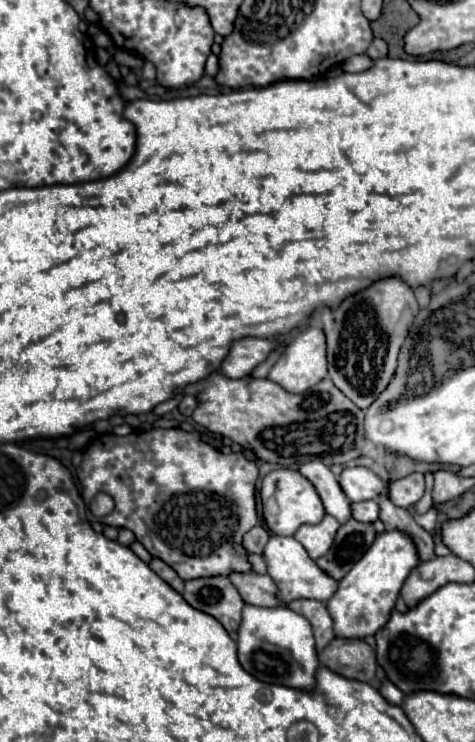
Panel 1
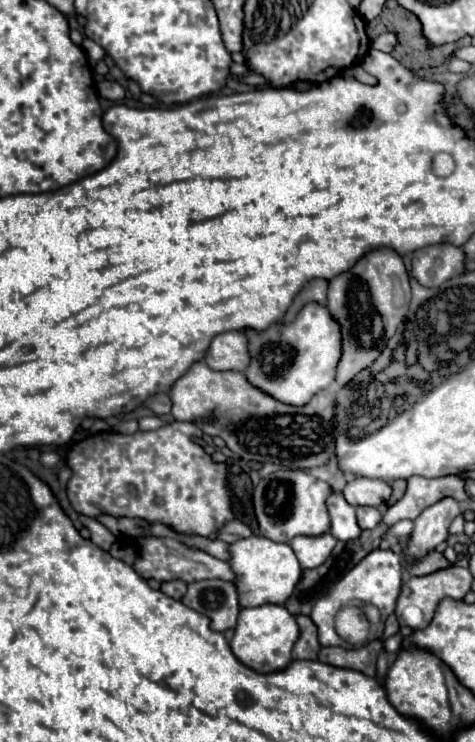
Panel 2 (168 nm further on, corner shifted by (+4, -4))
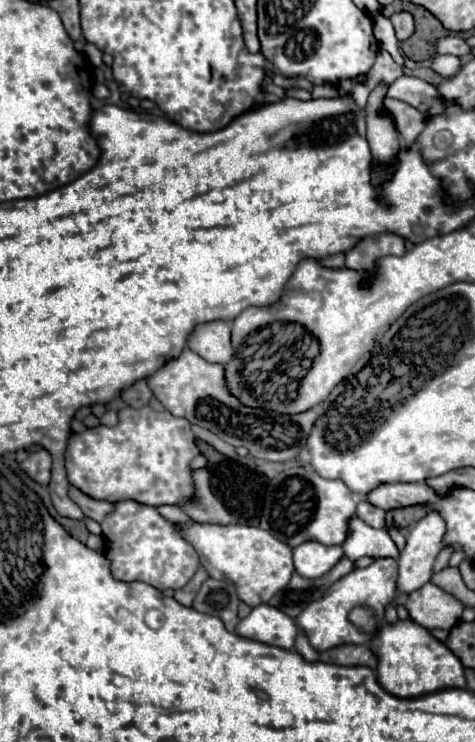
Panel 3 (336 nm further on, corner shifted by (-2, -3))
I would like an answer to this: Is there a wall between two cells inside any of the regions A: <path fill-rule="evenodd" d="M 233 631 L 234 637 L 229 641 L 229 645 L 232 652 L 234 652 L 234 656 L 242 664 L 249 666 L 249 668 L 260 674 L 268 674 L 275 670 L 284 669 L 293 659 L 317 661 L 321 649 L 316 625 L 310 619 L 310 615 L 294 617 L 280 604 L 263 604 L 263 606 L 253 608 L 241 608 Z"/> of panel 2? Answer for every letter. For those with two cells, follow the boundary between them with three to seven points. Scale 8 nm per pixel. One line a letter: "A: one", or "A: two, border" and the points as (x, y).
A: two, border (295, 617), (299, 633), (291, 650), (292, 659)

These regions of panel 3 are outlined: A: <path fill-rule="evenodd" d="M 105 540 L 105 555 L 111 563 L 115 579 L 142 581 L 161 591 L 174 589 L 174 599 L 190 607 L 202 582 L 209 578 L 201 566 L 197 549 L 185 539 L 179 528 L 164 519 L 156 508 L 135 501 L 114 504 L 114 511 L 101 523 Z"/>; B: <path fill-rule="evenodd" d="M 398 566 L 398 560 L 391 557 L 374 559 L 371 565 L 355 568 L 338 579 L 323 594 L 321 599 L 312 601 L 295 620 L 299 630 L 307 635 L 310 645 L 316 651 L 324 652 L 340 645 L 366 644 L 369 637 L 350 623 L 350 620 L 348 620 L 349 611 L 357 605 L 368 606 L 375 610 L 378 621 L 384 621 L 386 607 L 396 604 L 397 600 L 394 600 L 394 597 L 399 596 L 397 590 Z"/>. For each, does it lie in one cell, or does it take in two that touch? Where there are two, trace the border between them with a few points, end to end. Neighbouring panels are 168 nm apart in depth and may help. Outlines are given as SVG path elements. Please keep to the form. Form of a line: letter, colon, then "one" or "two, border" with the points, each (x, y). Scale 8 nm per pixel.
A: two, border (201, 567), (185, 584), (175, 590)
B: one

